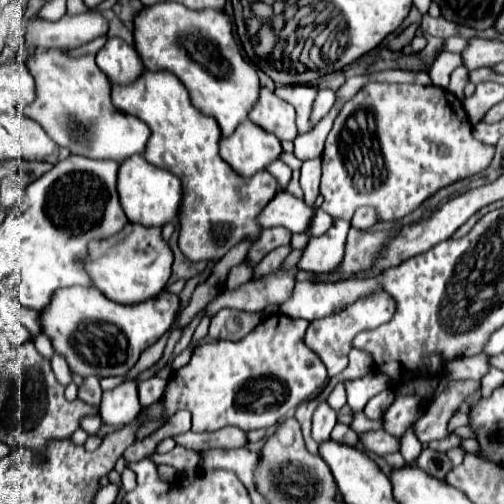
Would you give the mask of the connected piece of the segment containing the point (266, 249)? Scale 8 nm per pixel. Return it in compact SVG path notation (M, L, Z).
M267 228L261 232L259 240L255 242L255 246L249 248L245 262L249 266L255 266L263 256L267 256L271 250L279 248L279 246L287 246L291 240L291 232L287 232L285 228Z

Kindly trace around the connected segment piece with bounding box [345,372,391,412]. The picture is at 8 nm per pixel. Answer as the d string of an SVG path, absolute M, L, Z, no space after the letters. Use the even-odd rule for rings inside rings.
M371 372L363 378L345 382L347 388L347 404L354 412L362 411L367 402L383 390L391 388L391 380L379 372Z

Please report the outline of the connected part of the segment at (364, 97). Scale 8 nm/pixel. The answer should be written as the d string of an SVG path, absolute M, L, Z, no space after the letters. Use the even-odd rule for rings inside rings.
M367 84L347 106L343 106L333 132L329 132L323 150L321 194L325 196L321 210L333 218L349 220L361 206L371 206L379 222L401 220L417 210L437 190L479 174L495 154L495 146L483 144L473 136L471 122L461 100L439 86L415 84Z

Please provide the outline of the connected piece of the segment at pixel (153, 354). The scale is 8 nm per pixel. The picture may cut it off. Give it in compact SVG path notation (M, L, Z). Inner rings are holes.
M167 334L163 336L163 338L159 338L153 346L149 346L143 354L141 354L141 358L139 358L139 362L137 362L137 366L127 374L127 380L135 380L137 376L139 376L139 372L143 372L145 368L149 368L149 366L153 366L159 358L161 358L161 354L163 354L163 348L165 348L165 340L167 340Z

